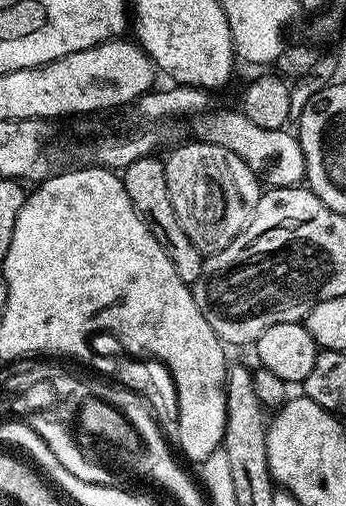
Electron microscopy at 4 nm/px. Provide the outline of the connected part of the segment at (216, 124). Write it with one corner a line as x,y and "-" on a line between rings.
211,108
204,114
193,115
193,122
193,137
197,141
220,144
220,148
236,152
236,156
240,156
240,160
244,160
244,164
248,164
248,168
252,168
252,172
258,175
267,187
296,186
305,179
306,161
298,143
297,133
290,131
289,134
289,129
286,128
281,130
260,128
257,124
252,124
252,120
248,120
248,116
244,116
238,108
234,110

